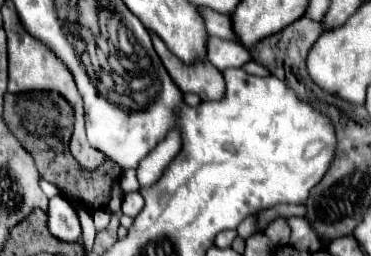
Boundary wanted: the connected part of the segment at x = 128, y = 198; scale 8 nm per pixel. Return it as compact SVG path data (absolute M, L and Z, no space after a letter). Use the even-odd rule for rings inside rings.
M139 191L127 193L127 195L123 197L123 213L125 213L125 215L137 217L137 213L141 211L141 207L143 207L143 197L141 197Z

